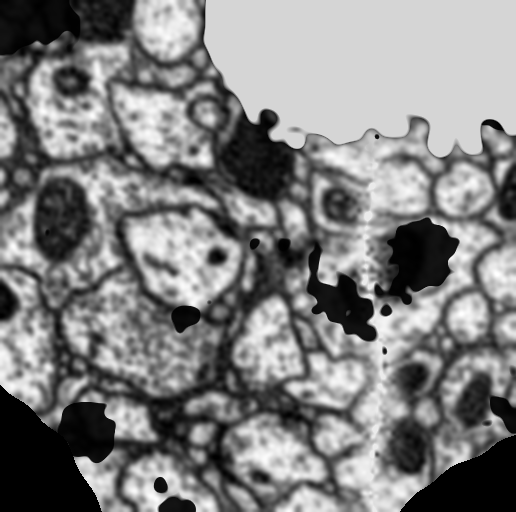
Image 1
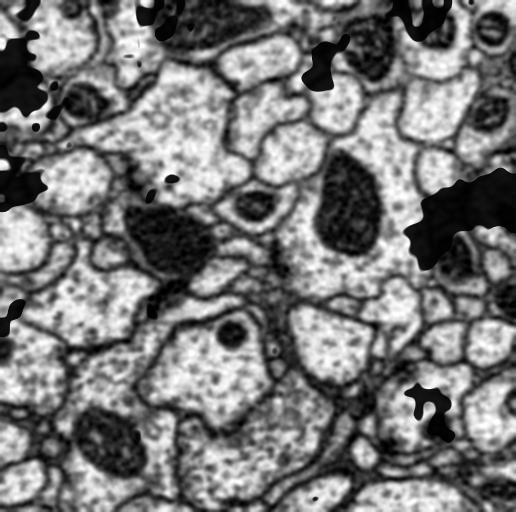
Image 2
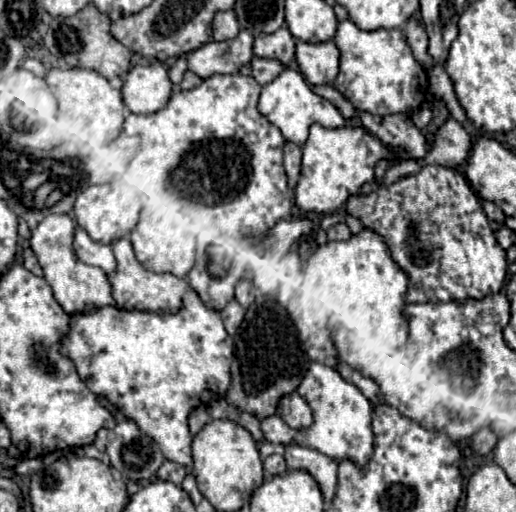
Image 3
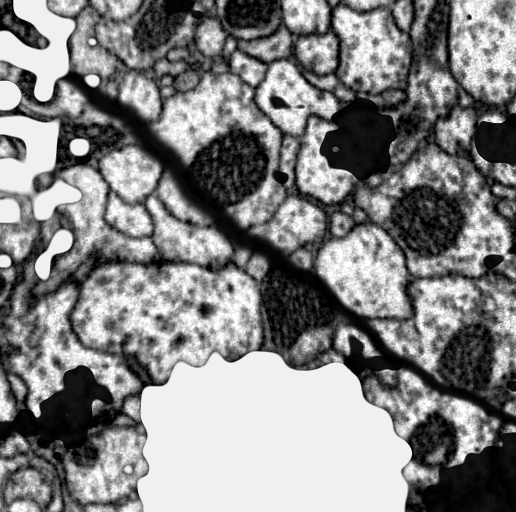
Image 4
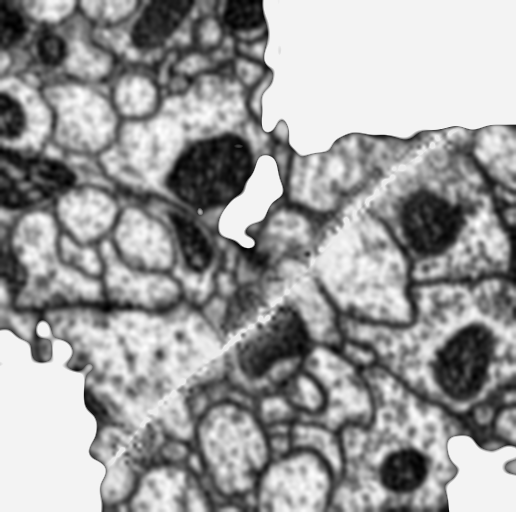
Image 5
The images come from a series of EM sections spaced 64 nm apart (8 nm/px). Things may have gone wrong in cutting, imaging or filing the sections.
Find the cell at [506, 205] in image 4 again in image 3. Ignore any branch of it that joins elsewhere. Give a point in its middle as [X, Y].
[506, 237]

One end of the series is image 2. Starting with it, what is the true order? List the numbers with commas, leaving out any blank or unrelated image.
2, 1, 3, 5, 4

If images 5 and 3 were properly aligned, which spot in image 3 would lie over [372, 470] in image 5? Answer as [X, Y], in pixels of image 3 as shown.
[369, 495]

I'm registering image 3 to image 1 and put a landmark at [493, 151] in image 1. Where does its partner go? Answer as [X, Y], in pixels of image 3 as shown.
[60, 230]

